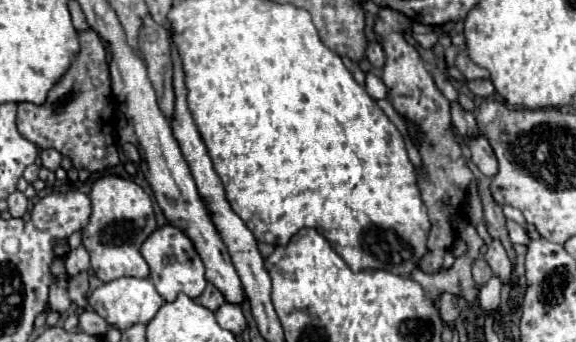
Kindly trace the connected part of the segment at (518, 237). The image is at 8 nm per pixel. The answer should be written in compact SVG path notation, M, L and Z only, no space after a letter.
M507 220L507 232L509 232L509 240L513 244L529 244L529 238L525 236L525 230L519 224L515 224L513 220Z

